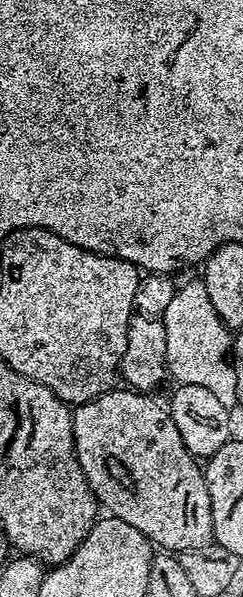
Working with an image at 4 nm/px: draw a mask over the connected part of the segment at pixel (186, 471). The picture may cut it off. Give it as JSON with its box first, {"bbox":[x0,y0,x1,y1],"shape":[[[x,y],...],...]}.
{"bbox":[73,390,213,554],"shape":[[[112,390],[74,409],[73,438],[77,462],[95,499],[110,515],[129,522],[156,549],[178,554],[213,540],[213,510],[200,461],[181,442],[177,426],[154,395]]]}

